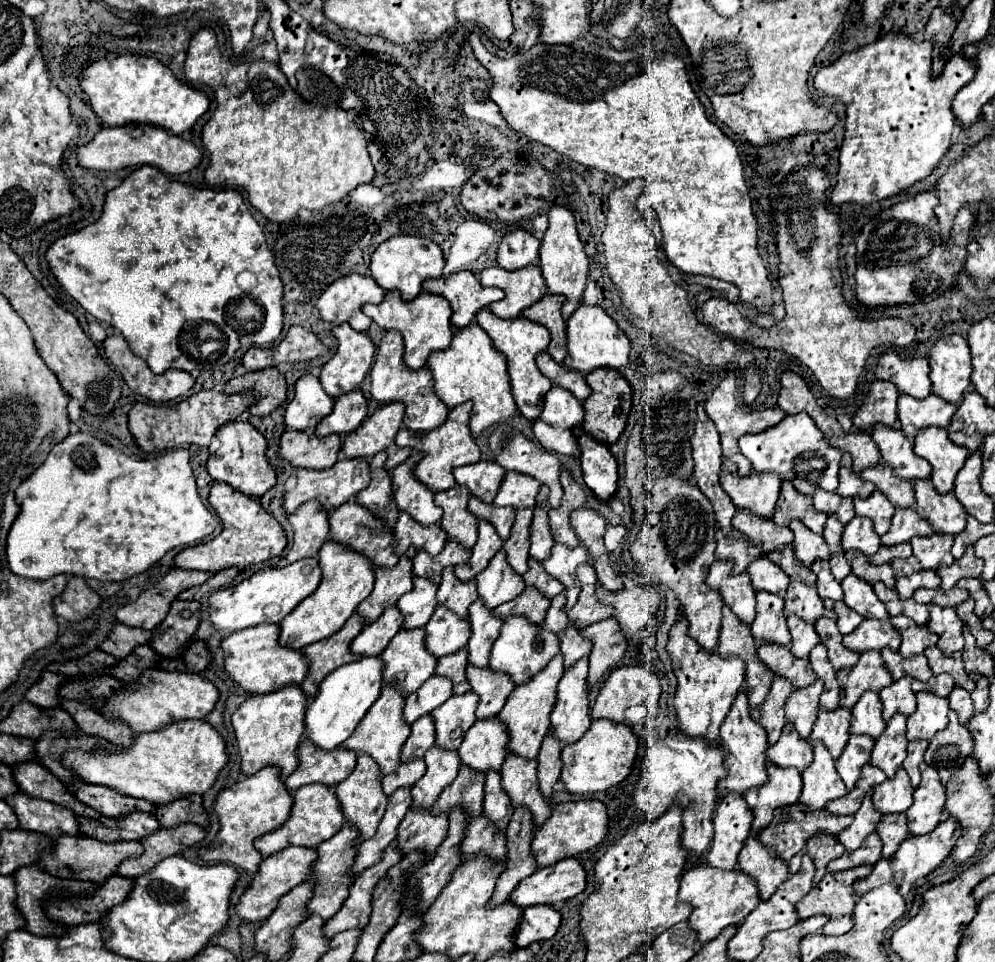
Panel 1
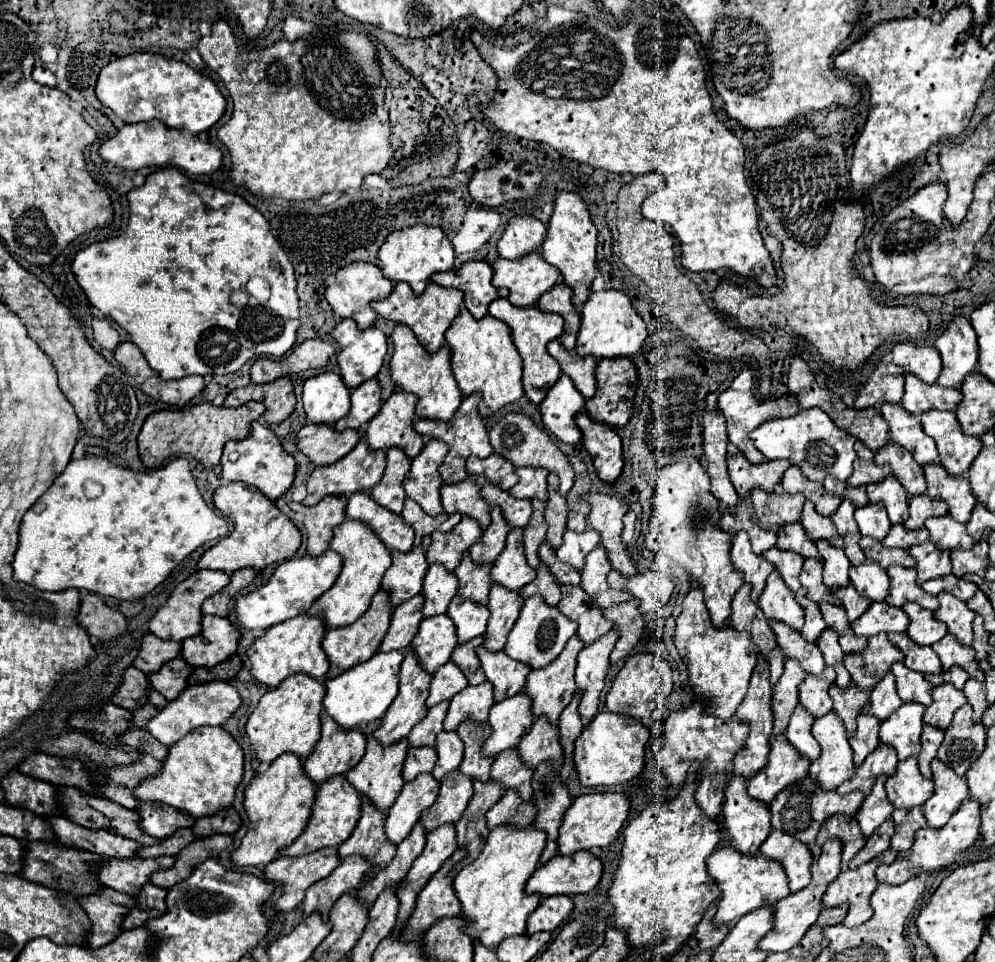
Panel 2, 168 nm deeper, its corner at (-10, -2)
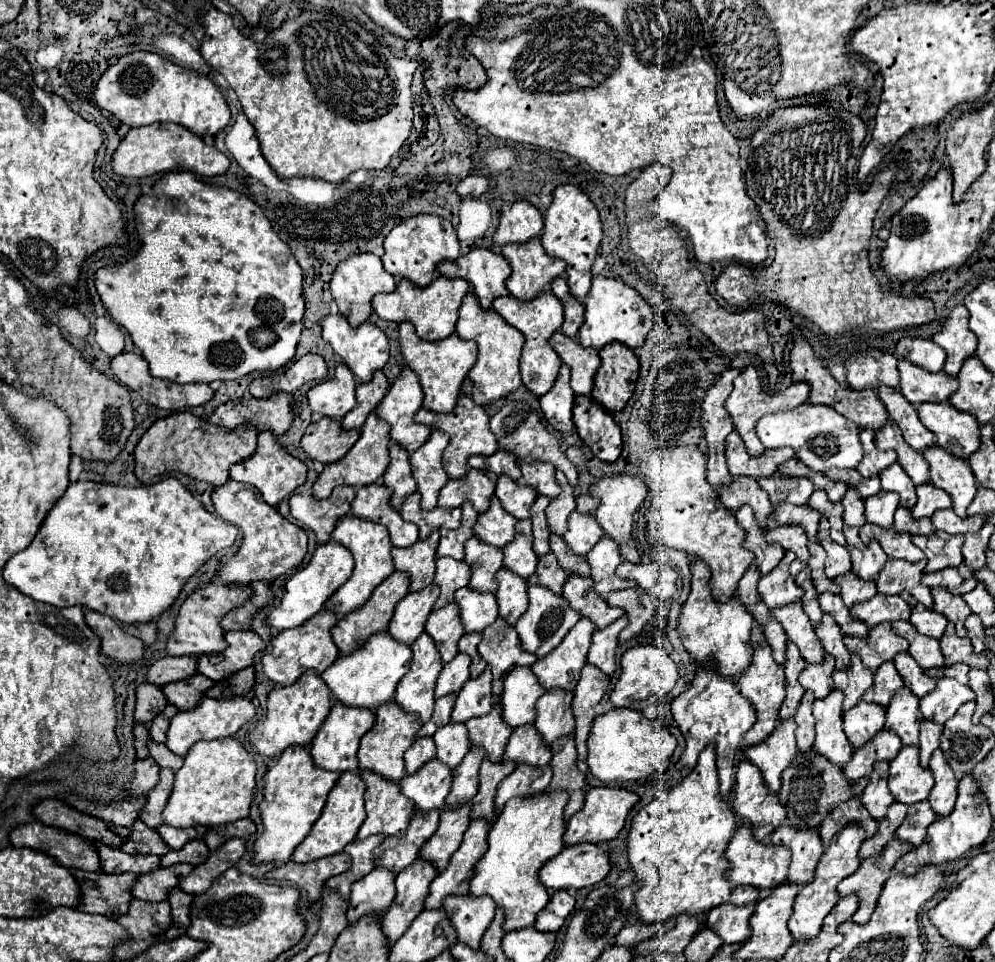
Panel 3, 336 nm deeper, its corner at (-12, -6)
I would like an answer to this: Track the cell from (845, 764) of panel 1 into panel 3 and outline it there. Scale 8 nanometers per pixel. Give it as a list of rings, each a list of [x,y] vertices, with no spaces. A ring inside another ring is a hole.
[[[861,700],[857,706],[843,712],[843,722],[847,740],[855,750],[861,750],[873,740],[877,732],[883,730],[885,710],[881,710],[881,706],[873,706]]]

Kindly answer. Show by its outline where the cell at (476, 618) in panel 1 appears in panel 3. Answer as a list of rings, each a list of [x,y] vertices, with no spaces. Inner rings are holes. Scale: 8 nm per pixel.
[[[505,568],[495,574],[495,580],[499,584],[499,590],[495,592],[499,616],[507,624],[515,626],[527,610],[527,582],[523,578],[517,578],[515,574],[509,574]]]

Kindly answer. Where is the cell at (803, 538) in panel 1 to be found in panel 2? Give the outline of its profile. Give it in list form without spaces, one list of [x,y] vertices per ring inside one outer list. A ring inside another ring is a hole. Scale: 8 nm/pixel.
[[[805,502],[803,512],[801,512],[801,522],[811,538],[815,538],[815,540],[825,538],[825,540],[829,540],[829,544],[833,544],[837,548],[843,546],[843,538],[839,536],[839,530],[831,522],[831,518],[821,516],[811,502]]]

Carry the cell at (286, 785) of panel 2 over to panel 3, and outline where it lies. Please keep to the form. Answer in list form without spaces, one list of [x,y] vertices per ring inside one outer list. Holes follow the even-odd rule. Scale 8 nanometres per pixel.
[[[289,746],[289,750],[285,750],[277,764],[265,774],[263,802],[259,804],[265,830],[255,840],[251,864],[271,862],[279,866],[291,858],[295,848],[303,842],[303,838],[317,822],[325,806],[327,794],[337,778],[339,774],[329,774],[329,770],[317,770],[317,766],[313,766],[313,758],[309,758],[307,748]]]

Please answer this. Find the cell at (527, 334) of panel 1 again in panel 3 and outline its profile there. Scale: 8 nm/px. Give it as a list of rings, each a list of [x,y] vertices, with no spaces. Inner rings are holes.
[[[551,290],[541,292],[537,298],[523,302],[517,300],[513,296],[501,296],[493,302],[493,310],[497,314],[501,314],[501,318],[505,318],[507,324],[511,324],[513,328],[517,328],[519,332],[523,332],[525,336],[525,344],[523,344],[523,354],[521,354],[521,378],[523,384],[535,394],[547,394],[553,388],[553,382],[561,370],[561,360],[557,356],[557,352],[549,346],[549,338],[561,328],[563,324],[563,306],[561,302],[551,294]]]

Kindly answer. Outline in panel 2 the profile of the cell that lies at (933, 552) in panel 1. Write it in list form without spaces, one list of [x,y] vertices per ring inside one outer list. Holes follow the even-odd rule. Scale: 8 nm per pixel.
[[[945,514],[943,518],[929,518],[925,522],[925,528],[931,532],[931,540],[935,540],[941,550],[953,550],[957,546],[971,548],[975,544],[975,538],[967,534],[965,524],[955,522],[949,514]]]

